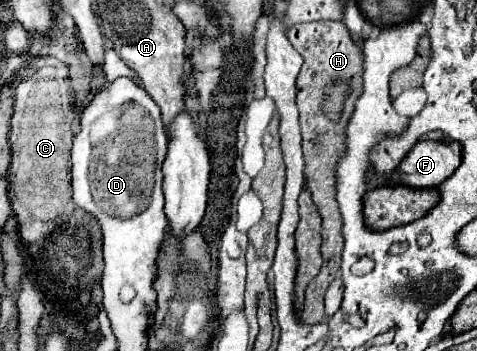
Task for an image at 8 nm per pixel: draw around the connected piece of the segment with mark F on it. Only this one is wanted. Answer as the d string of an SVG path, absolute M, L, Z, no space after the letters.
M415 142L415 146L405 154L405 158L399 162L395 176L385 178L377 174L375 168L367 170L367 182L369 186L381 186L381 184L403 184L411 188L435 188L439 182L443 182L447 176L455 172L455 166L459 166L459 152L461 146L457 142Z

